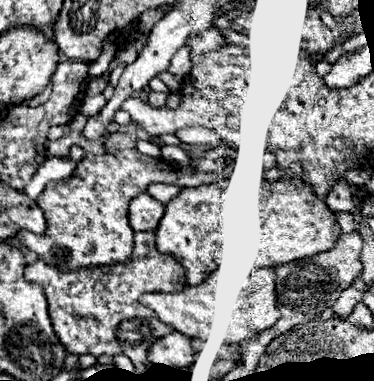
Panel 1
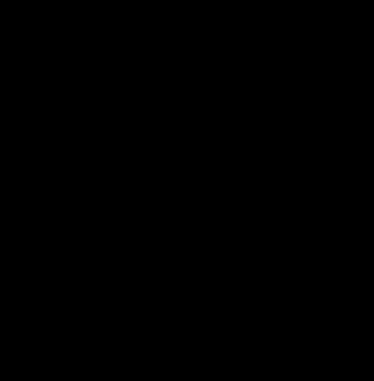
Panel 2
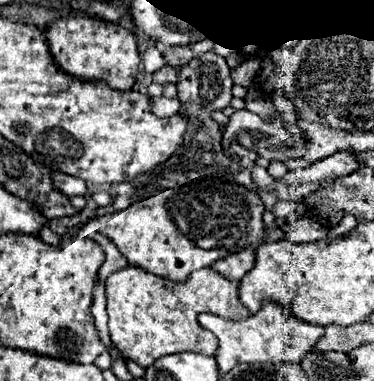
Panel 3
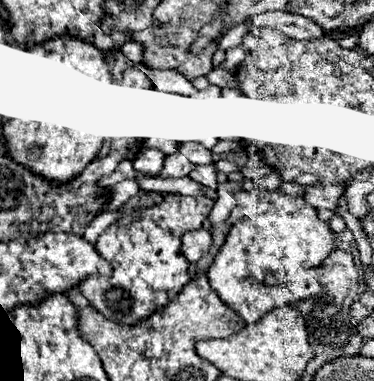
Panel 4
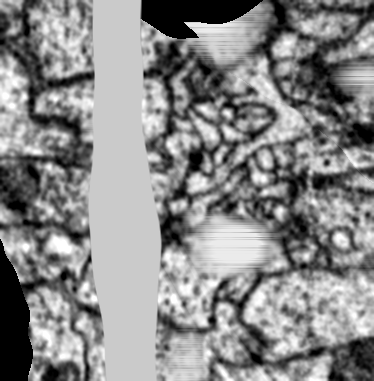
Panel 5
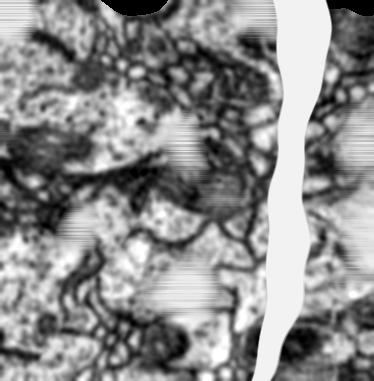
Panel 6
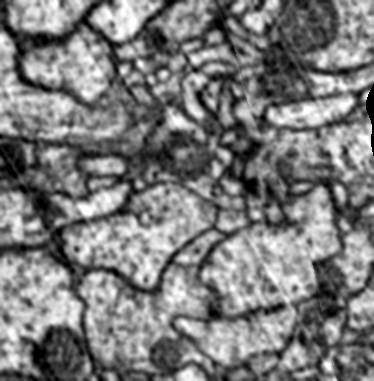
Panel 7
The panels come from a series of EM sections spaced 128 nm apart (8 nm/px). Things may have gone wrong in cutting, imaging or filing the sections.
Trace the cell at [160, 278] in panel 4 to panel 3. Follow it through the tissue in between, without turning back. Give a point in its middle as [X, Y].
[181, 228]

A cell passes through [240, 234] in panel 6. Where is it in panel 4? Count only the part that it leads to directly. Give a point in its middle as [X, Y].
[196, 246]

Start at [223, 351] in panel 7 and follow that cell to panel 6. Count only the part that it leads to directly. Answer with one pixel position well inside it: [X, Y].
[318, 290]

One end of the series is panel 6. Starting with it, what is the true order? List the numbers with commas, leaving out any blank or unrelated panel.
6, 3, 7, 5, 1, 4

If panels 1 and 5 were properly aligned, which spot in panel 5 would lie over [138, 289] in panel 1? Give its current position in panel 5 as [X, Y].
[210, 364]

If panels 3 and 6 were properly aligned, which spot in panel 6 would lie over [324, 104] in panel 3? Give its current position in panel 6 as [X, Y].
[359, 43]

